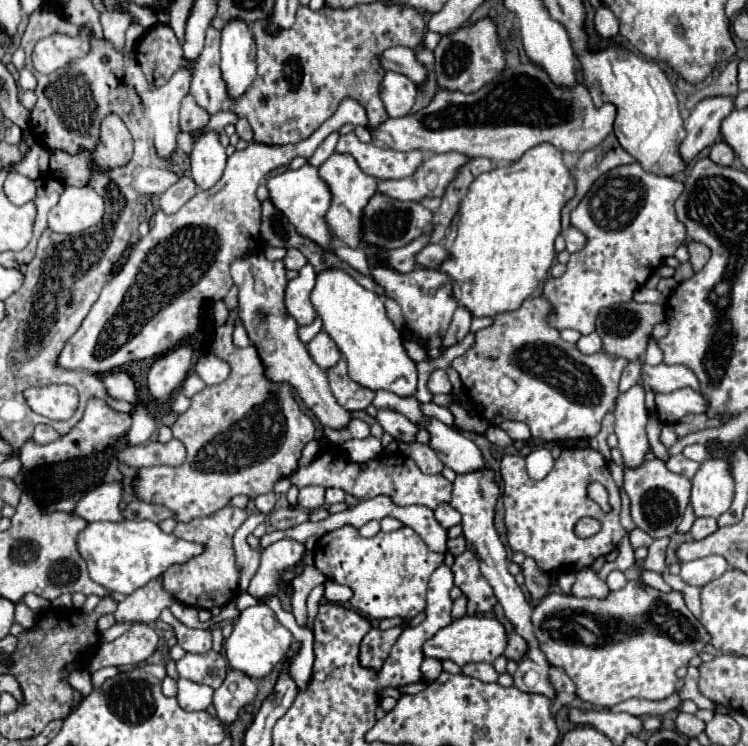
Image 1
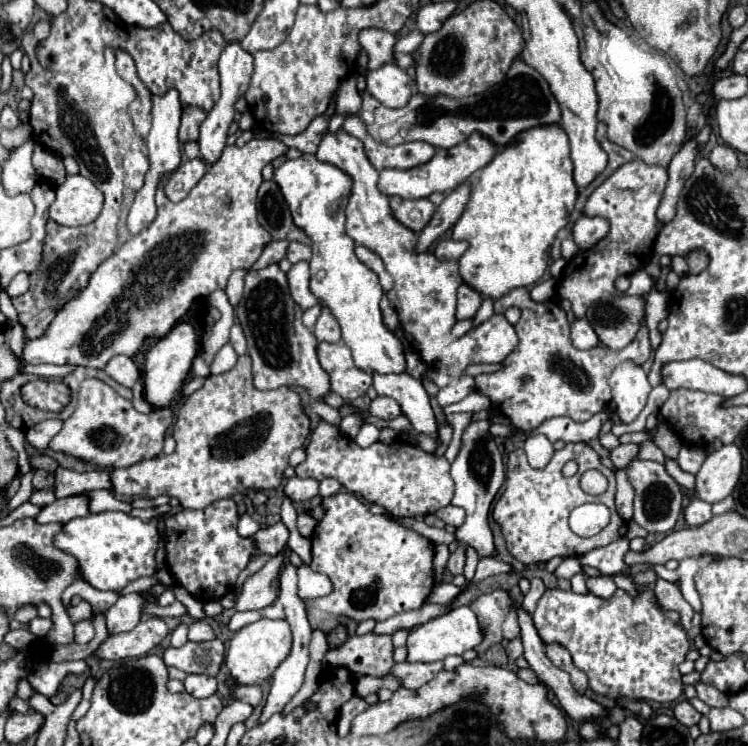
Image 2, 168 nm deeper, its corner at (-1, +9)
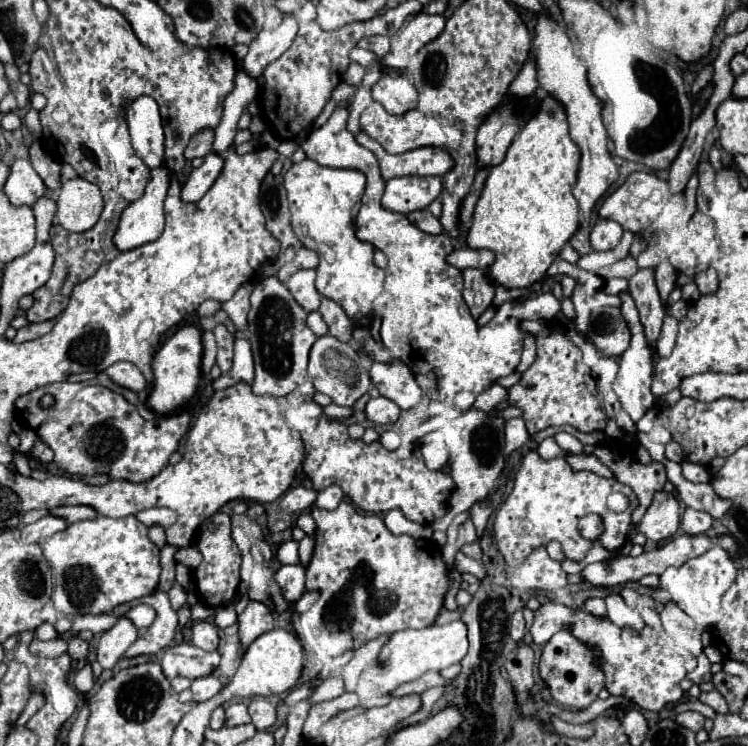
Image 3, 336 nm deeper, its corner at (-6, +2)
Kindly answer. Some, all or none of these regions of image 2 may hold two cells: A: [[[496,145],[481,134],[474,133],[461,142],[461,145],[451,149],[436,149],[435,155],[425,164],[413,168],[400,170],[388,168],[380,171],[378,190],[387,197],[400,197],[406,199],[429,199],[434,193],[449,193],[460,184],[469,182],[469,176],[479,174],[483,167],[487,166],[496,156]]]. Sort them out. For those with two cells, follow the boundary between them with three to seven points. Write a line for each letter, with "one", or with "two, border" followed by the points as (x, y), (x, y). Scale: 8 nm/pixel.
A: one

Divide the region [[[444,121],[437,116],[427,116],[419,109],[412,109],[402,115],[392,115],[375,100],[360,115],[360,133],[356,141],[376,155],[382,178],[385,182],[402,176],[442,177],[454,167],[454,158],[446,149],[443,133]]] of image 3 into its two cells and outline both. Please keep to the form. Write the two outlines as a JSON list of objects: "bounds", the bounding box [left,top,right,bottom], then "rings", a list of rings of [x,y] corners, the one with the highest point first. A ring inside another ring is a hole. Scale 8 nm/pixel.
[{"bounds":[360,100,446,155],"rings":[[[375,100],[360,115],[361,130],[382,145],[387,153],[397,155],[411,149],[422,147],[446,147],[446,136],[443,133],[444,121],[437,116],[427,116],[419,109],[412,109],[402,115],[392,115]]]},{"bounds":[355,130,454,182],"rings":[[[360,130],[355,136],[360,145],[376,155],[385,182],[394,177],[411,175],[441,178],[454,167],[454,158],[446,149],[422,147],[393,155],[387,153],[378,141],[366,135],[364,131]]]}]

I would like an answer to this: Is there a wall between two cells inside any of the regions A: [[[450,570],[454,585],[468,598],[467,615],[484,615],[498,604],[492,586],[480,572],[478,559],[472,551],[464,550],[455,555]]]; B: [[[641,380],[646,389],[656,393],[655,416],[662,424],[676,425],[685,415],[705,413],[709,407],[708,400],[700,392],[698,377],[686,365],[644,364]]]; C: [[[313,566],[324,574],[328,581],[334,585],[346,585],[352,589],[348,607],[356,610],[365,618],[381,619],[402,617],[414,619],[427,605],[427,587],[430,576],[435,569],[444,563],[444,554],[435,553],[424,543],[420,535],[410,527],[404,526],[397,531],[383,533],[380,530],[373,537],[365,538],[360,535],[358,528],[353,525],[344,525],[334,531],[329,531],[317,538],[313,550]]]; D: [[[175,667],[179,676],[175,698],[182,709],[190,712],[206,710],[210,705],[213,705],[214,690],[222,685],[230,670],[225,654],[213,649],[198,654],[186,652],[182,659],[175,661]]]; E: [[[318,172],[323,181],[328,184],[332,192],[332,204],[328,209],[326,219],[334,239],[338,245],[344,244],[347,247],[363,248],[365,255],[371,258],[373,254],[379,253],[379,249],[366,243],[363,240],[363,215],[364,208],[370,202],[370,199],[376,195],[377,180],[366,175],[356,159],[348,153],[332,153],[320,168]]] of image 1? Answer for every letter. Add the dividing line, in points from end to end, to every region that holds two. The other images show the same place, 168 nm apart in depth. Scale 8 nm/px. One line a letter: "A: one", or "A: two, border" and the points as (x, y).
A: one
B: two, border (699, 392), (688, 387), (682, 387), (672, 392), (656, 394)
C: one
D: two, border (179, 678), (188, 678), (201, 684), (207, 684), (214, 689)
E: one

